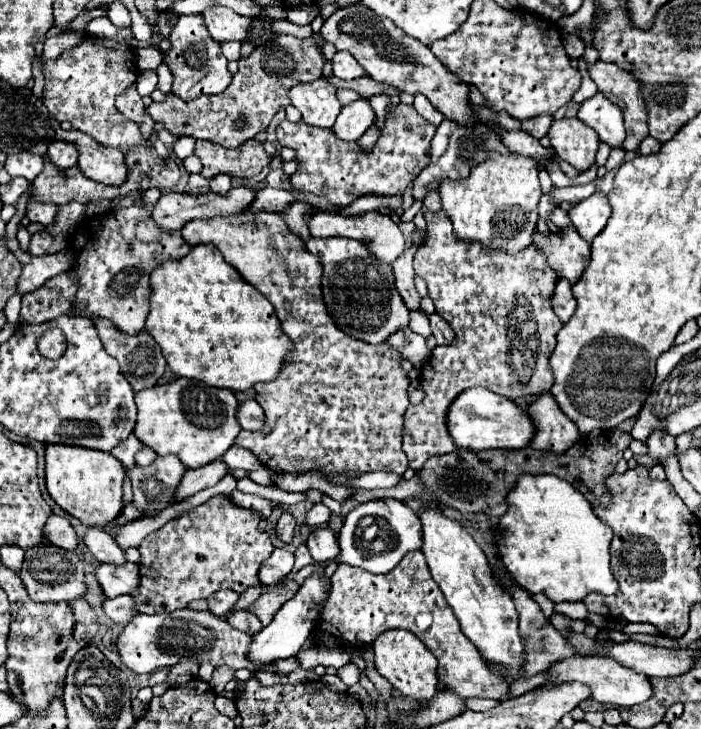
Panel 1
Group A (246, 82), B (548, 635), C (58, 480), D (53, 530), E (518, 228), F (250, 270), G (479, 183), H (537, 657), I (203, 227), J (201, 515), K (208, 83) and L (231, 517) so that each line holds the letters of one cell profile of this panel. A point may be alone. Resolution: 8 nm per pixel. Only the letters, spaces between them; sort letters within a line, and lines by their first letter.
A
B H
C
D
E G
F I
J L
K

